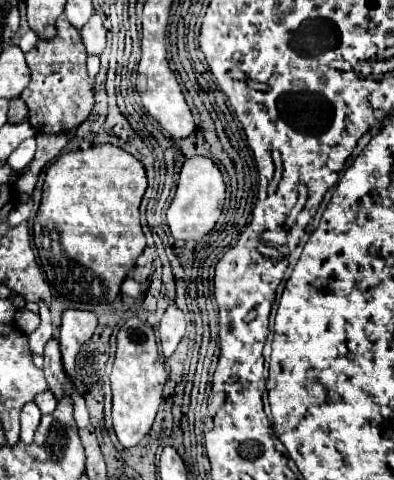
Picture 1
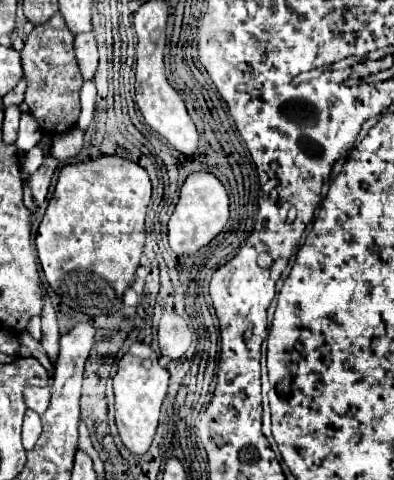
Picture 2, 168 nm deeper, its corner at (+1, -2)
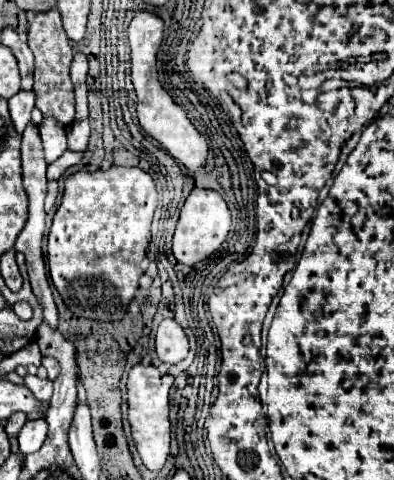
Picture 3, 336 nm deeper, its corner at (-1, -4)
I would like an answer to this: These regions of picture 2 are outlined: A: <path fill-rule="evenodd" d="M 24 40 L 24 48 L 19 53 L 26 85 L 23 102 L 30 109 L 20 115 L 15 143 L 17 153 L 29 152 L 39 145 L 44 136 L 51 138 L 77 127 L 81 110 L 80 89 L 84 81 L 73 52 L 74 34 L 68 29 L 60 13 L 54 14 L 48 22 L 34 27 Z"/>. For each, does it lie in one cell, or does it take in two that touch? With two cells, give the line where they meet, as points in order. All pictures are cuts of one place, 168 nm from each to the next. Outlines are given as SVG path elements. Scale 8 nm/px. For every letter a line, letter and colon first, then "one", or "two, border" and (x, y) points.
A: two, border (29, 112), (38, 124), (44, 135)

